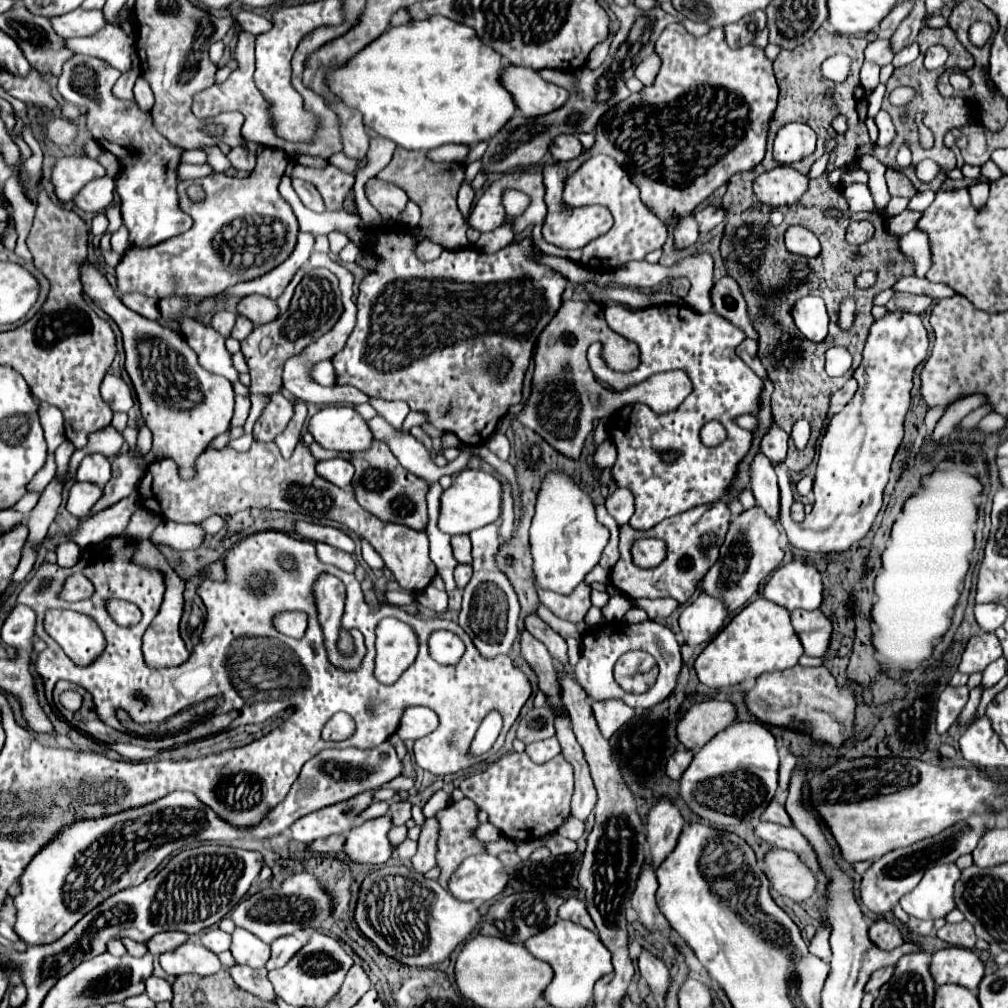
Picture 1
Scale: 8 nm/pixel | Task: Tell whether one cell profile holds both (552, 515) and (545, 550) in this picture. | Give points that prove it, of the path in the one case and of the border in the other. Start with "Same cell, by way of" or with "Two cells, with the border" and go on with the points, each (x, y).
Same cell, by way of (550, 533)

